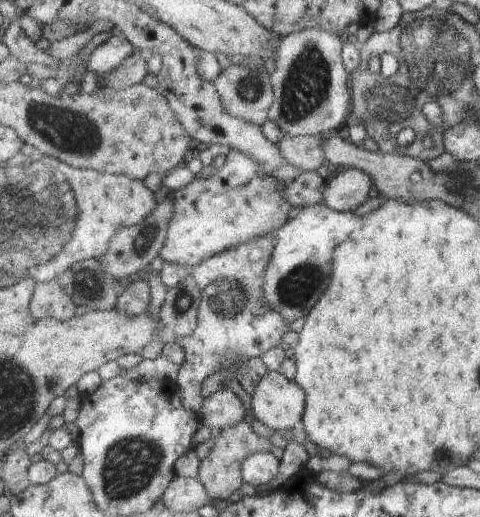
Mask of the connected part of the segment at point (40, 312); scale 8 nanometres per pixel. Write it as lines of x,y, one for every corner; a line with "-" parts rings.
59,282
39,284
37,296
33,297
32,311
37,320
57,319
70,321
77,316
76,301
69,296

